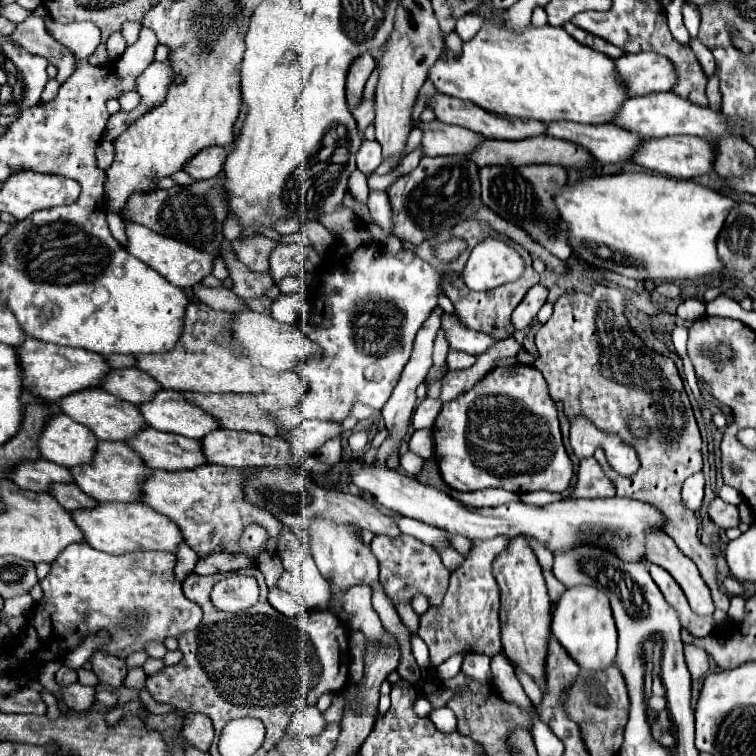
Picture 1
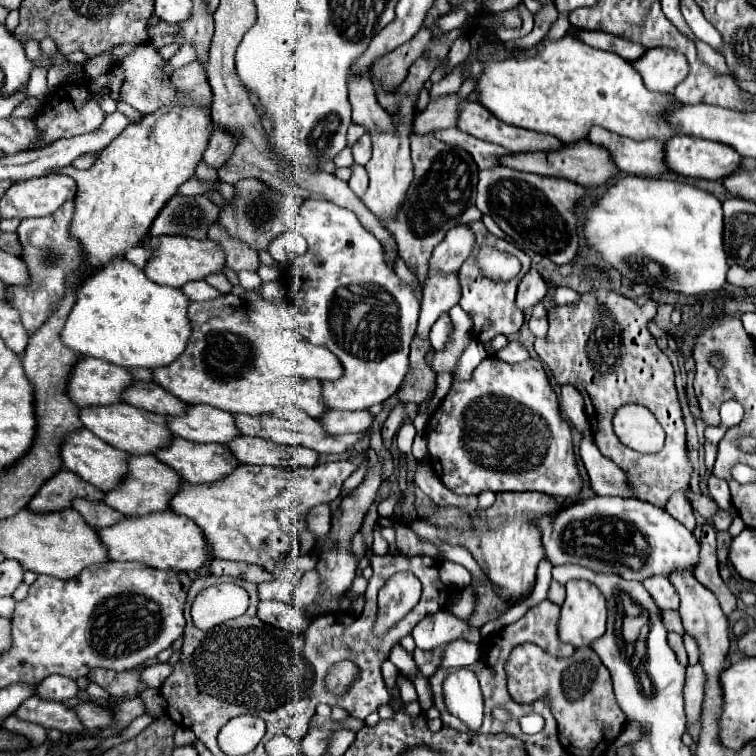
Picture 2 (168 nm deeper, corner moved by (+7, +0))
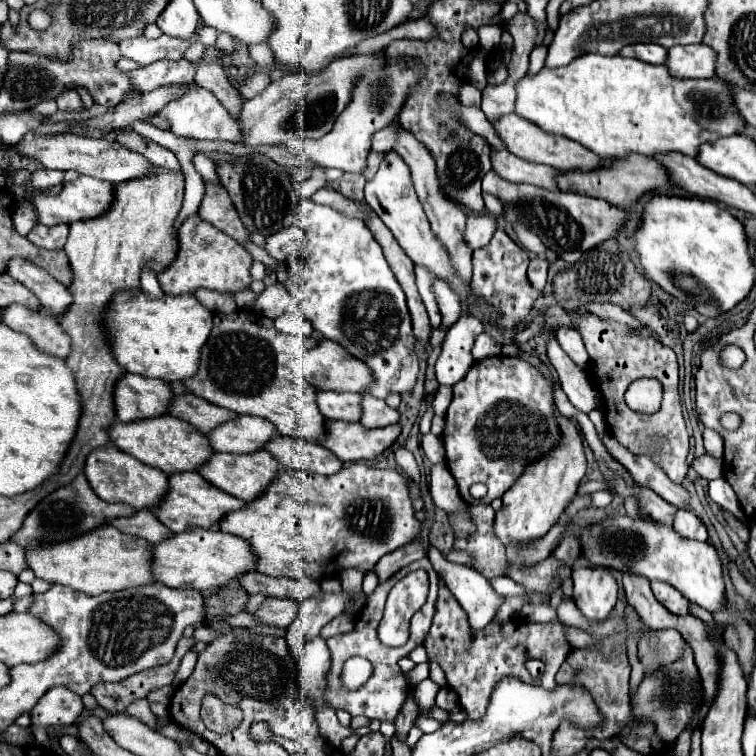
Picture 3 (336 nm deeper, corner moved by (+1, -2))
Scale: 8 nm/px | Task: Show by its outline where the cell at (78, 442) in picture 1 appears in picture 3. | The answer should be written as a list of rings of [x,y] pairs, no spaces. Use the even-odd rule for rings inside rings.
[[[104,444],[96,450],[92,450],[86,458],[84,474],[94,488],[94,492],[106,500],[106,502],[126,502],[136,510],[146,508],[146,504],[154,504],[158,496],[162,496],[162,488],[166,488],[166,474],[158,468],[146,466],[134,456],[128,456],[126,452],[118,450],[112,444]]]

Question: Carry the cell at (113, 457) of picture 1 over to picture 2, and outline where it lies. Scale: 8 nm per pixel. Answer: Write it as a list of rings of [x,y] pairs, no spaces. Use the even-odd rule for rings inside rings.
[[[130,456],[128,476],[112,492],[104,494],[104,504],[126,516],[148,516],[152,512],[168,512],[172,496],[180,490],[182,478],[156,456]]]

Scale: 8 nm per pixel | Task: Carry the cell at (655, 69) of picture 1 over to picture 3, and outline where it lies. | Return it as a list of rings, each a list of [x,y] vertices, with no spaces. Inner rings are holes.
[[[706,44],[692,46],[672,46],[668,50],[666,68],[670,76],[688,80],[688,78],[712,78],[714,72],[714,50]]]

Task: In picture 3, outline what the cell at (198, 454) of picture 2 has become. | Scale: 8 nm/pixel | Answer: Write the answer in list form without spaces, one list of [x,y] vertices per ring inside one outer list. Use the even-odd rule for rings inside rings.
[[[258,450],[258,452],[250,452],[250,454],[226,454],[226,452],[212,452],[210,460],[206,460],[196,472],[210,484],[214,484],[218,490],[240,498],[244,502],[254,500],[254,496],[258,496],[278,474],[278,462],[266,452],[266,450]]]

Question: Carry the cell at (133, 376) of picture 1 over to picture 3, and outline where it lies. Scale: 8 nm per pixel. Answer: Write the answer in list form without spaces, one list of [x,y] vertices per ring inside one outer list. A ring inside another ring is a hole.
[[[192,394],[174,396],[170,400],[168,414],[192,424],[194,428],[198,428],[204,434],[210,432],[212,428],[216,428],[218,424],[236,416],[234,412],[230,412],[226,408],[216,408],[214,404],[210,404],[198,396],[192,396]]]

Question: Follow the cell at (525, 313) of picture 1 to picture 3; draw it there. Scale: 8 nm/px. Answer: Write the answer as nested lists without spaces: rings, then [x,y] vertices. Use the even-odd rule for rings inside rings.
[[[530,260],[530,268],[528,268],[528,280],[530,284],[542,292],[546,286],[546,274],[548,274],[548,260]]]

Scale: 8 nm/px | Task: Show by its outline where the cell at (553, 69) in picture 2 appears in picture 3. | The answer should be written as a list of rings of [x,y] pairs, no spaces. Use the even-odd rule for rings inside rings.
[[[582,54],[564,68],[542,68],[538,74],[526,74],[516,84],[514,112],[548,134],[576,140],[600,158],[626,156],[626,152],[654,156],[668,150],[696,156],[700,144],[738,134],[746,128],[746,122],[734,112],[734,108],[730,108],[730,96],[726,96],[726,88],[718,84],[718,78],[674,80],[666,72],[666,66],[652,66],[636,58],[602,54]]]

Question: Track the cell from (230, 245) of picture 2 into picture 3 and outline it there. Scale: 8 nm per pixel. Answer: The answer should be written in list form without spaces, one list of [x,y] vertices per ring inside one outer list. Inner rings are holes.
[[[206,184],[206,196],[202,200],[198,214],[202,220],[210,222],[220,232],[232,236],[238,244],[250,242],[250,232],[240,222],[238,214],[234,212],[234,206],[230,204],[230,196],[222,186]]]

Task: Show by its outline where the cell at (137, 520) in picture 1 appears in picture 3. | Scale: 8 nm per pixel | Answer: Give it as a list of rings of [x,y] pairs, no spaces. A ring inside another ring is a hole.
[[[190,528],[158,544],[148,544],[148,548],[152,556],[150,564],[152,564],[154,578],[170,588],[216,590],[228,584],[232,578],[238,578],[240,574],[254,570],[256,566],[248,542],[244,542],[238,536],[224,534],[220,530],[210,530],[210,528]]]

